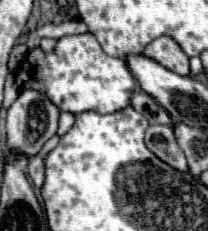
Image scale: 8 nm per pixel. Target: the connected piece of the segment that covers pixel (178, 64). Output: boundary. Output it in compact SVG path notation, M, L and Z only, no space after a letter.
M167 35L157 37L153 43L149 43L143 51L143 55L153 57L159 61L163 67L179 73L179 75L189 75L189 57L181 51L181 47Z

